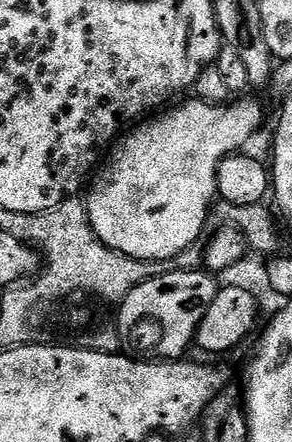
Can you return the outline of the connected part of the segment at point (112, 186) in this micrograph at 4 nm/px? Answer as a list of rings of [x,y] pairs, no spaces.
[[[235,99],[230,103],[211,105],[208,101],[190,100],[176,109],[163,111],[168,113],[155,115],[160,117],[147,119],[152,121],[136,124],[132,128],[136,129],[110,150],[107,166],[105,161],[90,182],[91,194],[86,194],[85,200],[93,231],[109,247],[125,255],[142,261],[168,261],[173,255],[185,251],[185,247],[198,242],[205,233],[208,214],[217,197],[215,176],[219,164],[240,152],[243,144],[263,125],[263,105],[259,101]]]

